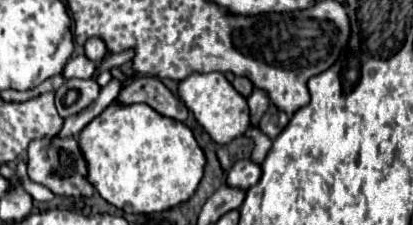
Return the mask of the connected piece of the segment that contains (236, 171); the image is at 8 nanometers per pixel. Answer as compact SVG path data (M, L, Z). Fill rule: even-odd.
M240 160L228 172L226 184L232 188L248 190L250 186L254 186L258 182L258 178L260 178L260 166L254 164L252 160Z

